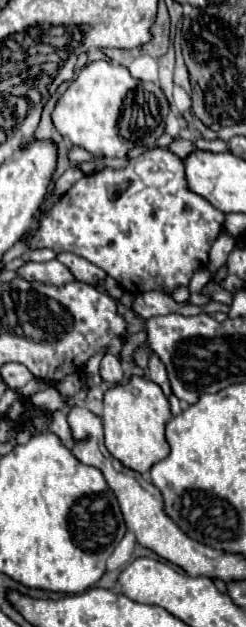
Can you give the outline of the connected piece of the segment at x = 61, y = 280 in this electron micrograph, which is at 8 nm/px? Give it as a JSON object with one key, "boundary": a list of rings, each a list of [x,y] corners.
{"boundary":[[[29,260],[17,270],[17,276],[23,280],[35,280],[41,284],[55,284],[55,286],[61,286],[73,280],[73,274],[59,260],[49,260],[49,262]]]}

